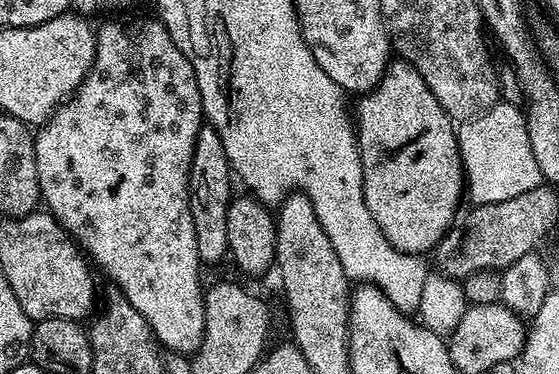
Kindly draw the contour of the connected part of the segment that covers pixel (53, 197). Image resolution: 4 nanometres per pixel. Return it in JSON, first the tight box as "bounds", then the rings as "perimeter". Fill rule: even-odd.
{"bounds":[34,16,206,354],"perimeter":[[[140,16],[137,20],[108,18],[105,19],[108,21],[101,28],[95,29],[96,57],[92,63],[92,70],[88,77],[80,83],[75,93],[57,108],[56,113],[49,118],[47,124],[39,125],[34,136],[36,142],[34,154],[36,155],[40,195],[47,211],[60,221],[62,227],[90,257],[91,263],[97,269],[100,267],[112,279],[111,283],[119,287],[120,292],[130,302],[130,306],[134,306],[134,310],[138,310],[138,314],[142,314],[142,318],[146,318],[146,322],[152,328],[152,335],[165,349],[169,348],[167,350],[169,353],[194,354],[200,349],[206,326],[205,289],[200,288],[199,276],[202,261],[198,254],[198,242],[194,238],[194,218],[190,218],[190,206],[188,205],[188,175],[192,165],[196,138],[202,127],[200,94],[193,62],[188,60],[186,54],[174,44],[174,39],[170,38],[163,22],[159,18],[152,16],[151,18],[148,16]]]}

